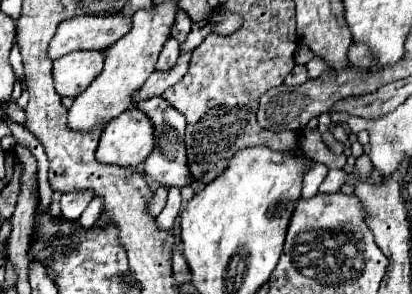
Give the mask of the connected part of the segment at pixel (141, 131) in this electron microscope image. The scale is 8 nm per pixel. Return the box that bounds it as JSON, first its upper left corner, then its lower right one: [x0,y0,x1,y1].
[96,107,154,167]

